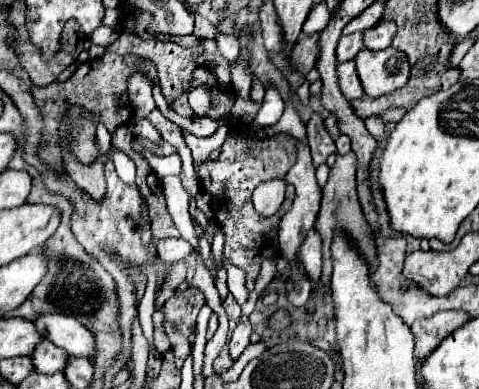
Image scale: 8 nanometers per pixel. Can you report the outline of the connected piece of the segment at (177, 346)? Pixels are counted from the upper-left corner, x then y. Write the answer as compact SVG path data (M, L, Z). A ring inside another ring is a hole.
M163 320L163 328L165 328L165 334L169 336L169 342L171 342L171 348L175 352L175 364L177 368L183 366L183 360L189 356L191 352L191 346L189 346L189 340L173 326L173 322L169 320Z

